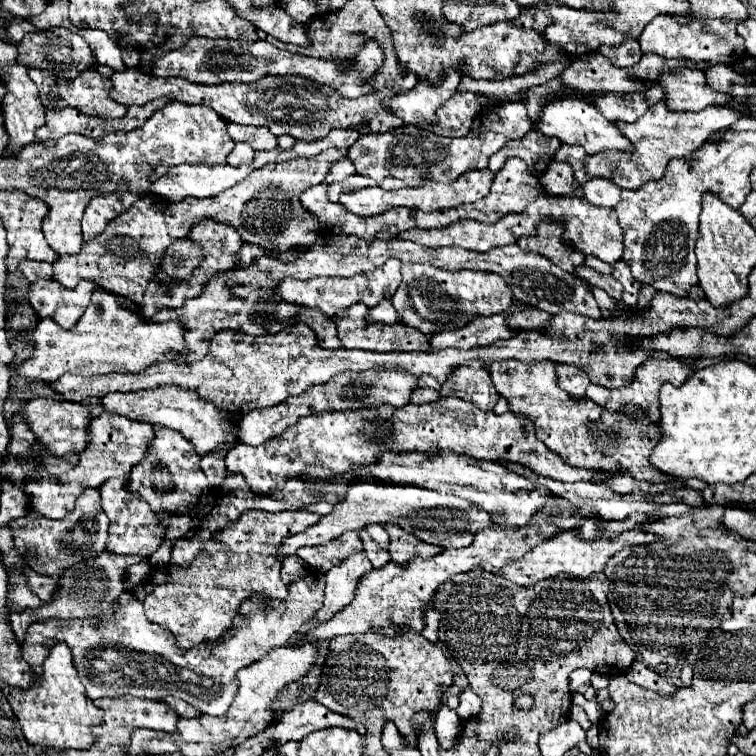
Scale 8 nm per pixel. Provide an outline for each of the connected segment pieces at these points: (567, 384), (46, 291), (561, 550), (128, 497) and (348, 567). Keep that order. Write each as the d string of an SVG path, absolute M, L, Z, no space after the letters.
M565 363L557 365L557 377L559 377L559 387L563 387L573 397L583 397L587 385L591 383L585 371L579 371L579 367L571 367Z
M89 279L79 281L75 289L67 289L57 281L35 281L29 285L29 303L39 317L51 317L63 329L71 329L81 319L83 311L91 303L95 283Z
M631 529L631 531L623 533L621 537L595 539L595 541L589 541L589 543L581 541L581 537L575 531L563 531L555 537L545 539L537 547L533 547L529 553L525 553L521 559L515 559L501 569L491 567L489 563L481 563L481 567L485 571L491 571L493 575L499 575L499 577L503 577L507 581L513 581L517 585L533 585L541 579L547 579L547 577L553 577L553 575L559 575L559 573L567 573L567 575L575 575L575 577L589 577L595 571L603 571L607 559L611 555L615 555L617 551L621 551L623 547L635 545L635 543L651 543L651 541L655 541L651 535L647 535L643 531L637 531L637 529Z
M119 477L107 479L107 483L103 483L101 487L101 503L103 503L103 511L111 521L107 551L117 555L151 557L151 553L155 553L155 549L163 543L171 515L167 515L167 511L157 511L157 513L151 511L151 505L147 501L127 491L127 479L119 479Z
M359 551L355 555L349 555L347 559L339 561L335 567L331 567L325 573L327 589L325 589L325 605L317 613L317 619L329 619L337 609L343 609L351 603L355 595L355 587L359 577L369 573L373 569L371 561L367 559L365 551Z

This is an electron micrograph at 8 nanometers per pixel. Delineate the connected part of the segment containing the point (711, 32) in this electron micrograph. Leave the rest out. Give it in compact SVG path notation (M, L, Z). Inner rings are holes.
M671 15L655 17L639 37L639 45L643 53L657 53L665 59L693 59L707 63L731 63L745 55L743 37L737 33L739 21L723 21L723 19L701 19L699 23L679 23L679 19L671 19ZM703 23L703 27L699 27Z

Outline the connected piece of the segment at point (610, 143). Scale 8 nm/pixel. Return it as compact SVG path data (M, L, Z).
M567 97L567 99L555 99L553 103L545 103L543 111L539 115L539 121L535 123L535 129L541 131L543 135L553 135L561 143L567 145L581 145L589 155L601 153L605 149L615 149L615 151L631 151L631 143L627 137L621 135L615 123L607 121L603 115L599 115L599 109L595 109L593 103L577 97Z

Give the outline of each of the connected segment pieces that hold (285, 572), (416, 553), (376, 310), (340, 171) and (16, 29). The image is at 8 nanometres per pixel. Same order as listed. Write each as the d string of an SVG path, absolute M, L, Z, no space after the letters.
M289 555L289 557L285 557L283 567L281 567L281 579L285 585L291 585L295 579L301 579L310 571L312 568L307 567L307 563L303 563L303 559L299 555Z
M383 525L383 529L389 533L391 543L389 543L389 555L393 561L397 563L405 563L411 561L413 557L433 557L441 551L441 547L431 545L431 543L423 543L421 539L417 539L415 535L403 531L401 527L393 527L391 525Z
M383 301L379 307L371 307L369 309L369 317L367 317L367 323L371 325L375 325L375 323L379 323L379 325L391 325L391 321L395 319L397 315L395 315L395 309L393 309L393 305L391 305L391 301Z
M345 157L345 159L341 159L341 161L337 161L337 163L331 165L331 169L329 169L329 173L327 173L327 183L343 181L345 177L349 177L349 175L353 175L353 173L355 173L355 167L353 167L353 163Z
M13 19L5 25L5 29L7 29L9 41L13 41L13 43L19 43L27 31L35 31L35 27L25 19Z

